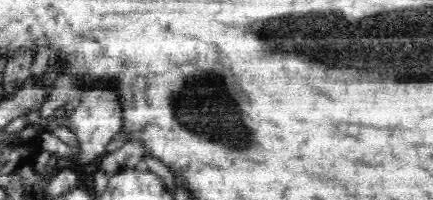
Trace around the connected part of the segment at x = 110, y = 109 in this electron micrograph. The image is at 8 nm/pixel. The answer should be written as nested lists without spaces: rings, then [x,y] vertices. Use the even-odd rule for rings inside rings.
[[[96,91],[86,92],[84,96],[78,99],[75,109],[69,117],[69,129],[72,129],[80,141],[80,155],[78,163],[90,163],[94,161],[100,153],[106,152],[108,143],[112,141],[114,135],[118,133],[119,126],[122,126],[122,111],[119,107],[117,95],[113,91]]]

